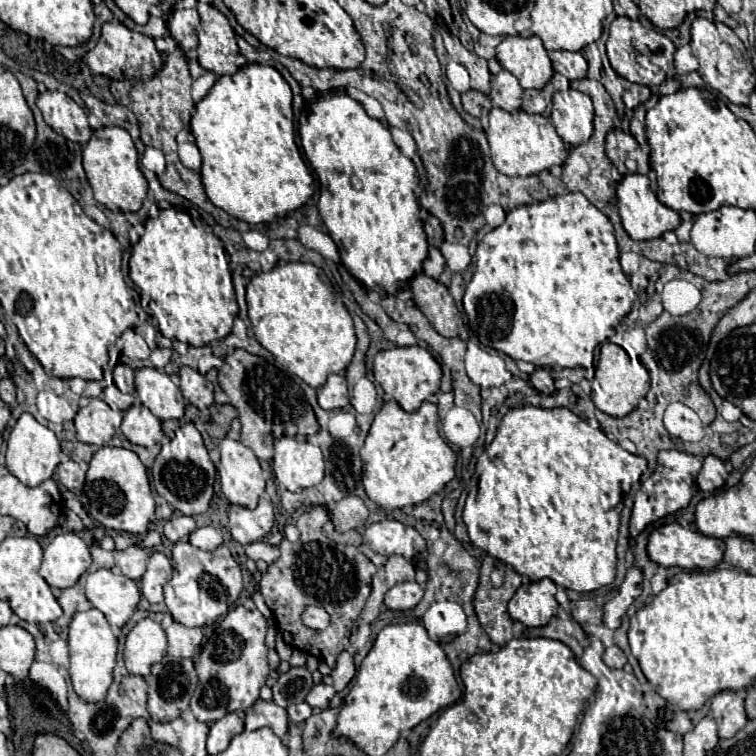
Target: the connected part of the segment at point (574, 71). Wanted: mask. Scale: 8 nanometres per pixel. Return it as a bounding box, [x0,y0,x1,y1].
[549,50,587,80]

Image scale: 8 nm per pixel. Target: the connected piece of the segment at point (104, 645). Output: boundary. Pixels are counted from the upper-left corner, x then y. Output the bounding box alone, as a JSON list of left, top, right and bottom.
[69,608,118,702]

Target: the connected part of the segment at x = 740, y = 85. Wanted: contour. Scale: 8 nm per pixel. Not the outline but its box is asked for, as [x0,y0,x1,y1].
[691,18,755,104]

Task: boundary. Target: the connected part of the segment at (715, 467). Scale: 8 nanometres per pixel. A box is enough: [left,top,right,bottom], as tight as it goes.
[697,454,729,492]

